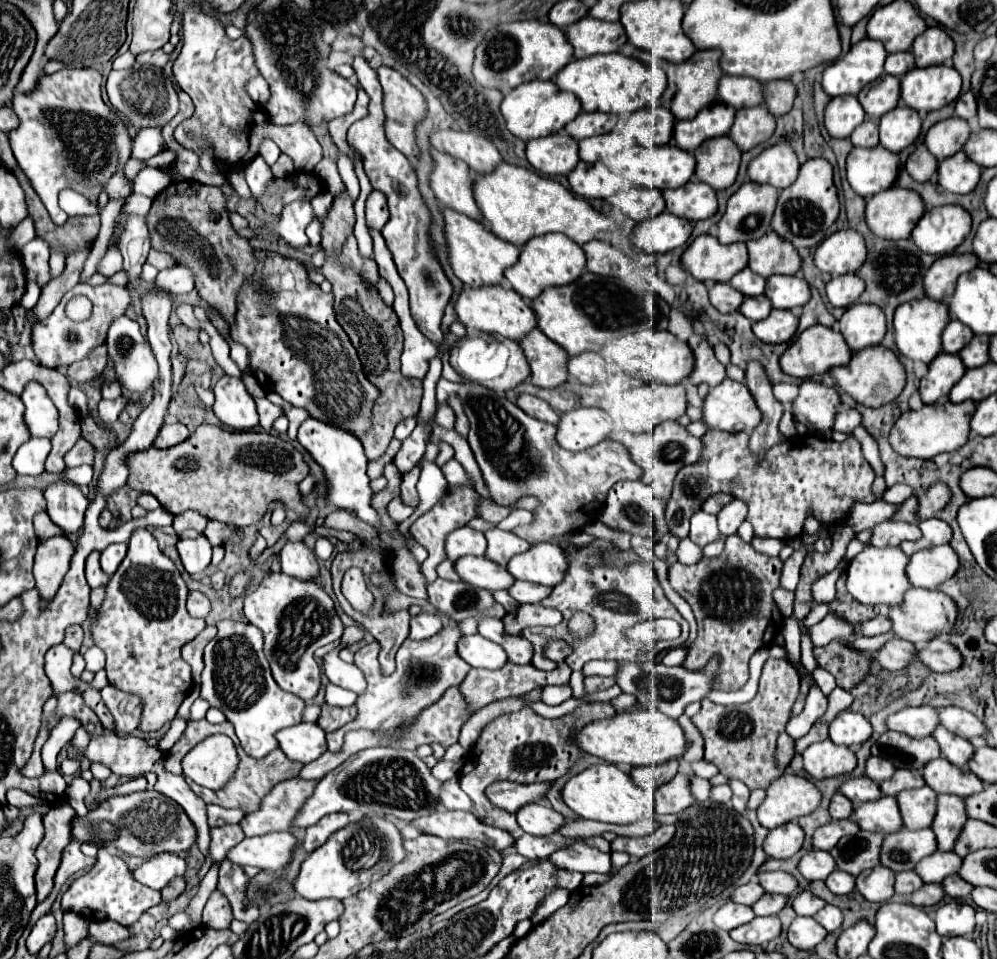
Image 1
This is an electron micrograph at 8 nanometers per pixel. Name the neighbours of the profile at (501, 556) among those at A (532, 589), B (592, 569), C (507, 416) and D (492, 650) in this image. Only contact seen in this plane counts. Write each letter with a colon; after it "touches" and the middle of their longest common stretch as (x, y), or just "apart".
A: apart
B: apart
C: touches (521, 537)
D: apart

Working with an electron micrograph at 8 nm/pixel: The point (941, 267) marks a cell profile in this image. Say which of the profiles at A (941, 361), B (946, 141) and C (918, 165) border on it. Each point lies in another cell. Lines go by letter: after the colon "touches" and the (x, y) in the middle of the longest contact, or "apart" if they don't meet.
A: apart
B: apart
C: apart

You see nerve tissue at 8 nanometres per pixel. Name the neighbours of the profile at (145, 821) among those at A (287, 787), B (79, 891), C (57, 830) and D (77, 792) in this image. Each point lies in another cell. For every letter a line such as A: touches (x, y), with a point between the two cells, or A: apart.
A: apart
B: touches (106, 848)
C: touches (70, 826)
D: touches (83, 815)

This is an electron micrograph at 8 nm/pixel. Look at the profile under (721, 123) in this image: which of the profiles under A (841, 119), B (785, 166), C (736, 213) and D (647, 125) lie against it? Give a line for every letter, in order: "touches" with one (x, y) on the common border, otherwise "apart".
A: apart
B: apart
C: apart
D: touches (673, 131)

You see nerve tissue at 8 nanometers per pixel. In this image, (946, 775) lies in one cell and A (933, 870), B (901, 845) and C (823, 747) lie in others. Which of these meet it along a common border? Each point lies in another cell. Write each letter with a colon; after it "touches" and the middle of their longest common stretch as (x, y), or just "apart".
A: apart
B: apart
C: apart

